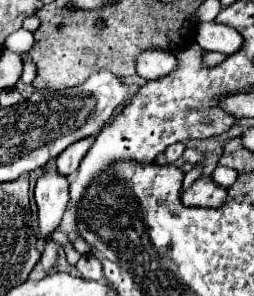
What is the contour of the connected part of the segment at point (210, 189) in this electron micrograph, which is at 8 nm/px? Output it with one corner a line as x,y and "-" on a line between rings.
203,175
181,193
181,201
187,207
219,207
227,197
225,193
227,189
215,183
211,175

